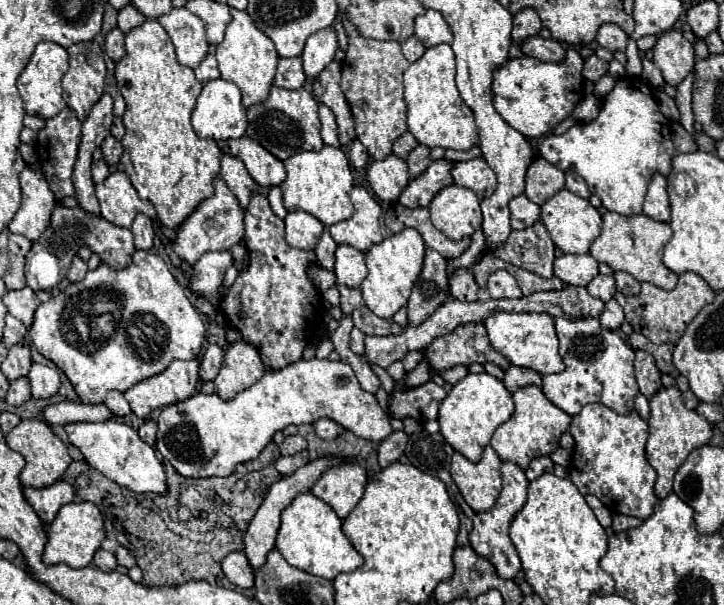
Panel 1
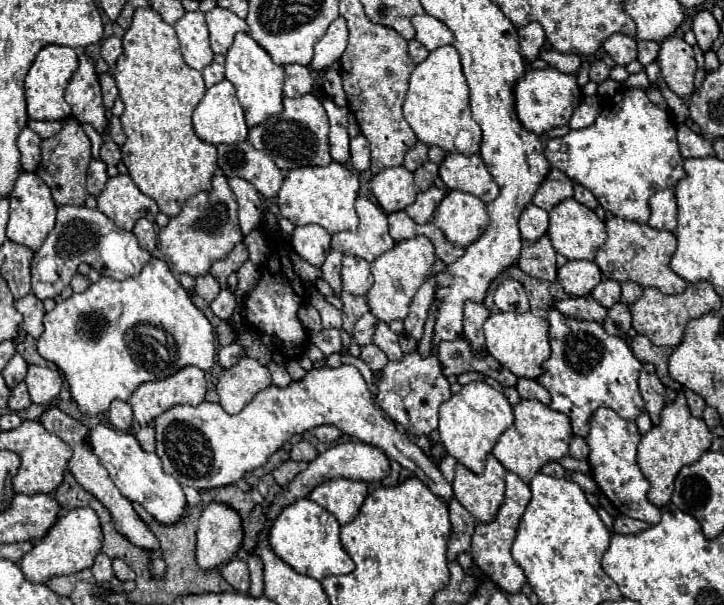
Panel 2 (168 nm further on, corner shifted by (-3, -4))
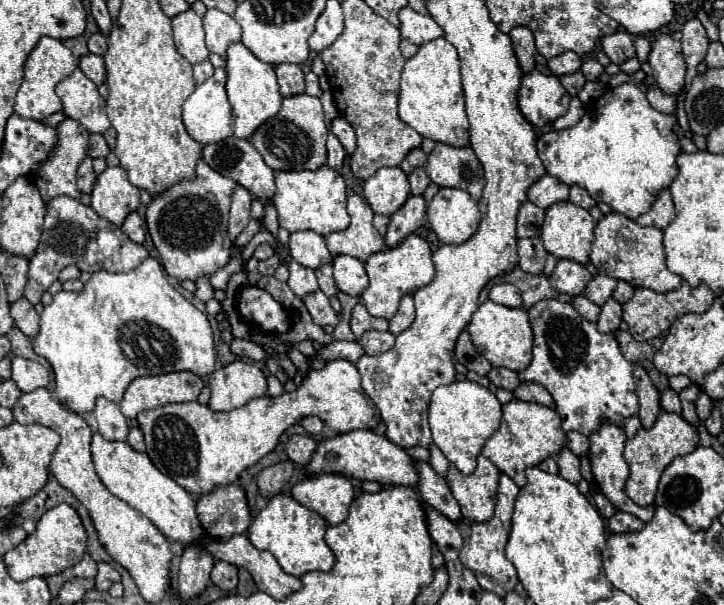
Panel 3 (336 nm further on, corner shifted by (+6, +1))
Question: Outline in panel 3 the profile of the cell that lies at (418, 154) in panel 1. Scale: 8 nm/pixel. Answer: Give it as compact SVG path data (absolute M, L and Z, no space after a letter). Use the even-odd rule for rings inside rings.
M416 168L410 176L408 176L408 182L410 182L410 194L412 196L422 196L424 194L424 190L428 188L428 184L430 184L430 178L428 178L428 174L424 172L424 168Z

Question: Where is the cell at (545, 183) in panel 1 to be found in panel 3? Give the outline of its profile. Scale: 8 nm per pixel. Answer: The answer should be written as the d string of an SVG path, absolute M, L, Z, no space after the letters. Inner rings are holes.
M546 174L540 180L536 180L528 190L528 200L534 202L540 208L548 208L552 204L568 200L568 186L560 182L558 178Z

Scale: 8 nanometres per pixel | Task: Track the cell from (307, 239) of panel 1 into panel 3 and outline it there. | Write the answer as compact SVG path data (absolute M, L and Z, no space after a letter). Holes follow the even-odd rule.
M312 230L290 234L290 256L298 264L312 270L324 266L326 262L332 262L332 254L328 252L324 238Z

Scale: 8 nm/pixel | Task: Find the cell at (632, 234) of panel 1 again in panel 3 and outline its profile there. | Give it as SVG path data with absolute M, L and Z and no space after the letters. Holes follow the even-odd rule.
M612 212L596 224L594 234L596 238L592 242L590 262L600 274L624 280L634 288L650 288L654 292L672 292L682 284L682 278L666 268L666 254L660 228L640 226L634 220Z

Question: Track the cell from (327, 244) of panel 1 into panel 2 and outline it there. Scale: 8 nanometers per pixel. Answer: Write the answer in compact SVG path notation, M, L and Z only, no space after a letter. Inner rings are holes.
M331 249L331 251L327 253L325 263L321 265L323 279L333 287L335 295L339 295L339 293L341 293L341 275L339 275L339 271L341 271L341 259L343 259L343 253L339 253L339 251Z

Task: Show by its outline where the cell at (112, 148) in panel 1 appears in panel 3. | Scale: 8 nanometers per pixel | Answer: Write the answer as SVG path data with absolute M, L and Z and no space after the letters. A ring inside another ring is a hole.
M90 134L90 146L88 146L88 156L90 158L106 158L108 156L108 144L104 136L100 134Z

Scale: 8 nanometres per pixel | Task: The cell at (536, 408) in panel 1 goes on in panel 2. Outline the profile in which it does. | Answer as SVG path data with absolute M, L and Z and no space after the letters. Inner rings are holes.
M521 399L515 407L515 423L511 429L507 429L495 443L493 455L499 459L499 463L519 475L525 483L533 479L533 475L549 461L559 461L567 455L569 451L569 441L573 437L571 433L571 419L567 415L549 409L547 405L539 403L537 399Z

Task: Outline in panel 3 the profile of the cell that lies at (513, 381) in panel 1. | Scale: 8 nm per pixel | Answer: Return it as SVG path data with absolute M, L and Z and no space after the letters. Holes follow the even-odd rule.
M524 382L524 384L520 384L520 386L514 390L514 396L516 396L518 400L524 400L524 402L536 402L536 404L554 408L554 398L552 398L550 392L548 392L544 386L540 386L540 384Z

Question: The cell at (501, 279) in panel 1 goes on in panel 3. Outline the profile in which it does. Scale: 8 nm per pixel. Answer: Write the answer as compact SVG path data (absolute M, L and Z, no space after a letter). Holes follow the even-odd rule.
M494 284L490 288L490 300L496 304L502 304L502 306L510 306L510 308L522 306L522 298L514 284Z

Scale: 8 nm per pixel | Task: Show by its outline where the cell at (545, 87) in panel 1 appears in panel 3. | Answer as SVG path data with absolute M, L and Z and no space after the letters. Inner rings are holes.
M532 70L522 78L518 104L520 112L530 124L542 128L548 122L554 122L556 118L566 114L568 102L570 94L554 74L546 76L538 70Z

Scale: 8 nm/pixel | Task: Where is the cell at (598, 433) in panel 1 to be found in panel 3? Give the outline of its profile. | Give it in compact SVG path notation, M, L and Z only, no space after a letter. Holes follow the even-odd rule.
M602 424L600 430L596 434L590 436L590 466L592 466L592 474L594 474L594 480L600 488L600 492L622 512L630 512L634 516L638 516L642 522L650 522L650 518L654 516L654 506L646 506L646 508L640 508L638 504L634 504L626 492L624 492L624 484L630 476L630 468L622 456L624 452L624 442L626 442L626 434L622 428L614 426L614 424Z

